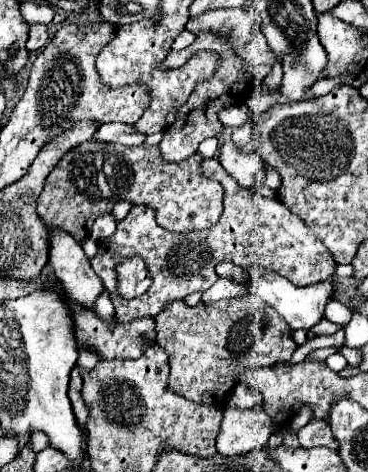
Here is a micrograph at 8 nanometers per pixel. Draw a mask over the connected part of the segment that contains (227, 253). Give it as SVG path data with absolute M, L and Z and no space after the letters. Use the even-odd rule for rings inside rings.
M205 159L203 161L203 173L211 179L217 179L223 189L225 189L225 199L223 199L223 215L221 219L209 227L209 229L203 229L203 231L191 231L191 237L189 235L183 235L183 233L173 233L173 231L165 231L163 227L159 227L156 222L155 212L150 207L145 205L134 205L130 209L127 217L123 221L117 223L117 231L109 237L109 239L103 239L97 249L97 255L91 257L91 267L95 269L95 273L103 279L103 285L115 305L115 311L117 311L117 321L121 323L129 323L133 319L139 319L139 317L157 317L163 309L165 309L165 303L171 303L171 301L177 301L177 299L185 299L189 293L193 291L205 291L209 289L215 281L217 281L217 273L215 273L215 267L221 263L221 261L233 261L235 265L243 267L243 269L249 269L249 267L265 267L267 271L273 271L273 273L279 273L283 275L285 279L289 279L291 283L295 285L311 285L311 283L317 283L317 281L325 281L329 279L333 273L335 273L335 259L333 255L325 249L325 245L319 241L319 237L315 237L315 233L305 227L305 223L293 215L279 199L265 199L265 197L259 197L257 193L253 193L251 189L245 189L245 187L237 187L235 179L227 175L227 171L221 167L221 163L217 159ZM133 255L139 255L142 259L145 259L149 271L151 271L151 277L153 277L153 285L149 287L149 291L133 301L127 301L123 297L119 297L117 293L117 281L113 277L113 267L117 265L117 261L121 261L123 257L129 257Z

